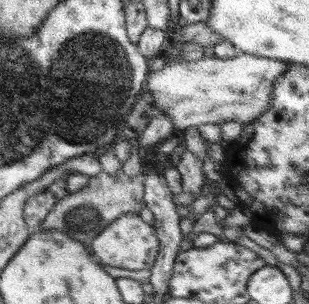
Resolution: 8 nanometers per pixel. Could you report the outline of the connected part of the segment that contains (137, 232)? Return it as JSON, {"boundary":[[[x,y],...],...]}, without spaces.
{"boundary":[[[126,213],[112,221],[101,233],[94,237],[94,256],[97,261],[111,265],[111,267],[121,267],[121,269],[151,269],[156,262],[159,251],[159,240],[156,229],[147,224],[137,213]]]}

